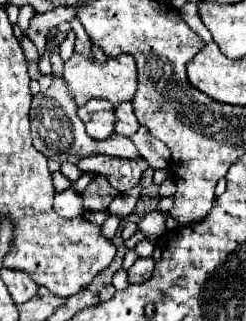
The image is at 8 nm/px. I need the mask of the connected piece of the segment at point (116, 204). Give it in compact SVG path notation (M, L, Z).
M137 184L137 186L133 186L131 190L117 194L117 196L113 198L113 202L109 204L109 212L111 212L111 214L117 214L117 216L121 216L121 218L129 216L129 214L135 210L137 200L141 198L141 190L143 190L143 186Z

